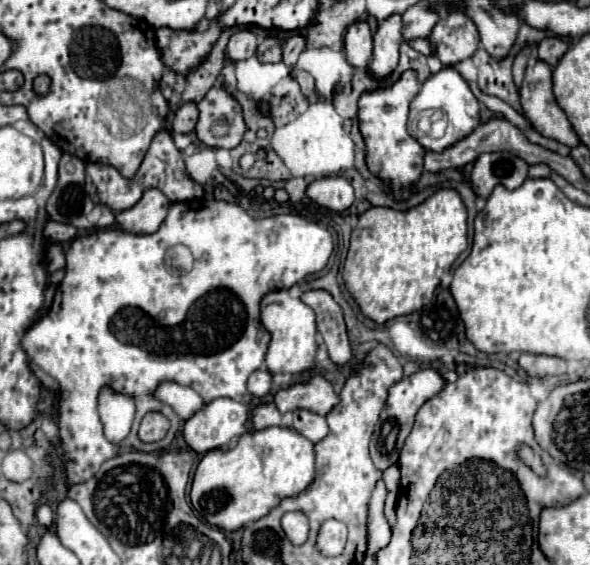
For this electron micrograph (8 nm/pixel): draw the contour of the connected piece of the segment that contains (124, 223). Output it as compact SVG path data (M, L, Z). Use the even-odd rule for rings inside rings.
M149 189L145 191L145 195L141 197L141 201L127 209L117 213L117 225L123 231L129 233L155 233L159 229L159 225L163 223L167 211L169 211L169 197L163 191L157 189Z

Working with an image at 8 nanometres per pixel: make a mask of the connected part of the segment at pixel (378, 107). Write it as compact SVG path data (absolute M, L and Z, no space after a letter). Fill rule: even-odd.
M405 71L393 85L365 91L359 97L357 119L359 119L359 131L365 139L365 153L367 153L365 163L375 177L391 183L389 189L395 201L407 201L411 197L411 185L417 183L423 173L425 149L407 131L409 103L417 93L419 93L417 73Z

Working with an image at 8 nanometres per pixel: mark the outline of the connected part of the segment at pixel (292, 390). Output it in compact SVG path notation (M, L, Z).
M321 375L311 377L307 383L291 385L275 395L275 405L281 413L305 409L317 415L327 415L339 403L339 395L333 391L331 383Z

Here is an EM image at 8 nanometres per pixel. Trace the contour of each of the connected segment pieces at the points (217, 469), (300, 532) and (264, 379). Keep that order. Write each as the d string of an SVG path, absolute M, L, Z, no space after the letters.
M269 427L241 435L233 449L205 453L195 469L191 507L209 525L229 533L265 517L281 499L299 495L314 477L313 443L291 427Z
M293 511L293 513L285 513L283 519L281 519L281 525L283 525L283 531L287 533L287 537L299 545L299 543L305 543L307 537L309 537L309 519L305 517L305 513L301 511Z
M255 371L247 381L247 389L257 399L265 397L271 391L271 373L269 371Z

